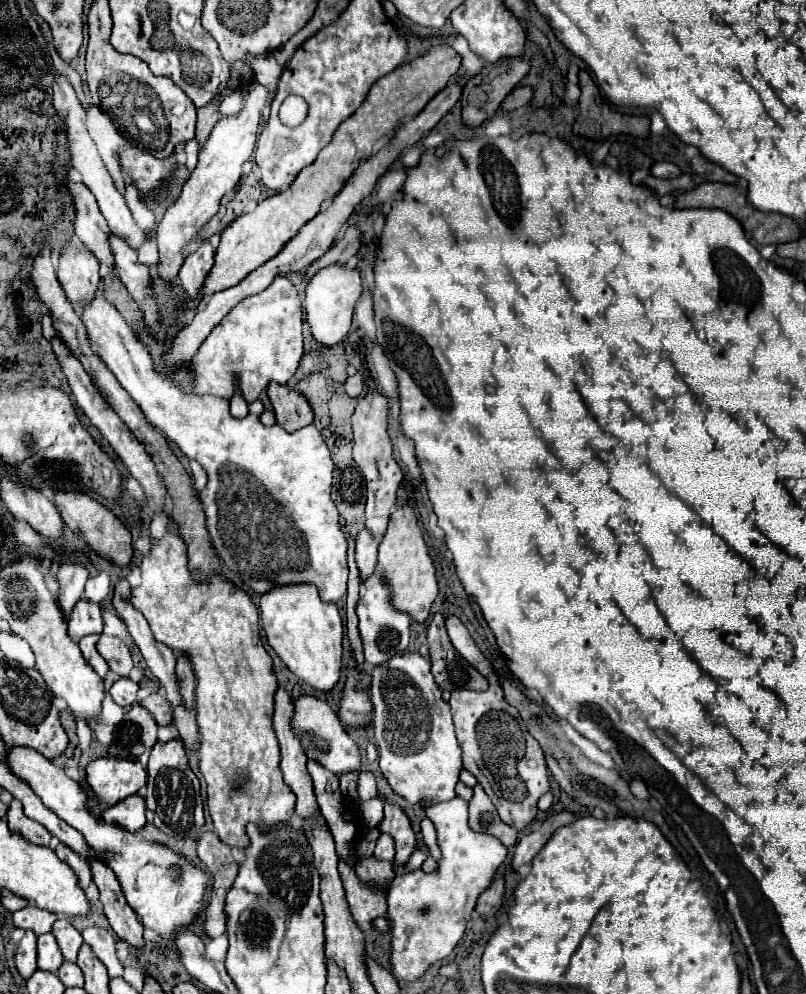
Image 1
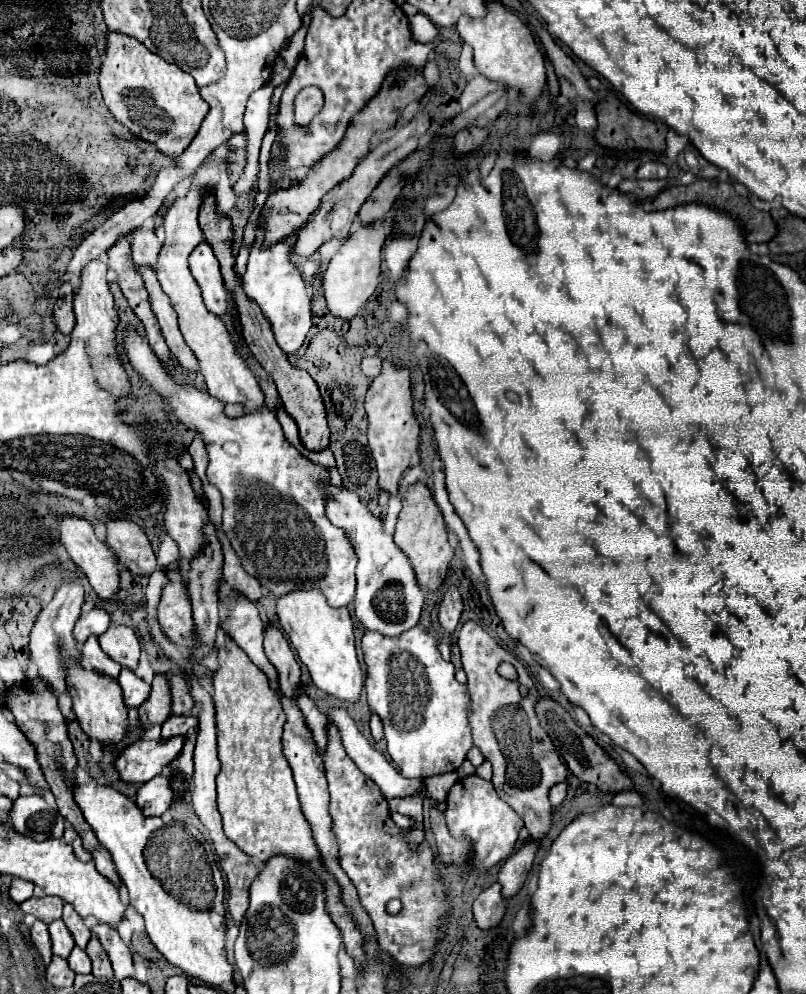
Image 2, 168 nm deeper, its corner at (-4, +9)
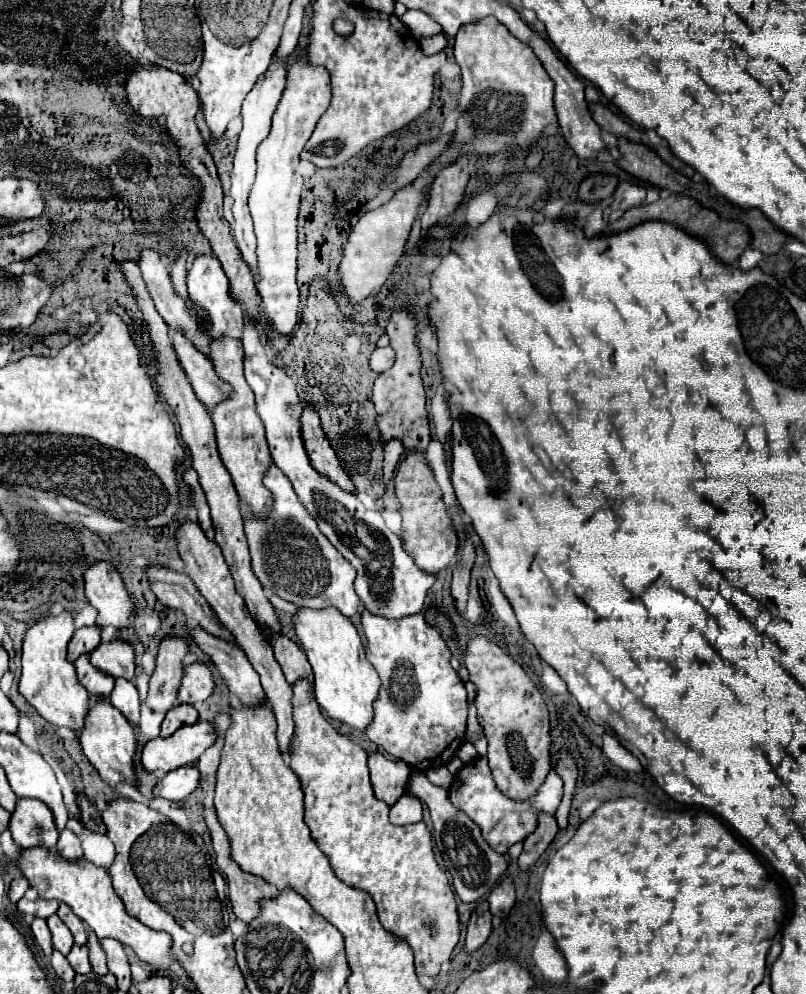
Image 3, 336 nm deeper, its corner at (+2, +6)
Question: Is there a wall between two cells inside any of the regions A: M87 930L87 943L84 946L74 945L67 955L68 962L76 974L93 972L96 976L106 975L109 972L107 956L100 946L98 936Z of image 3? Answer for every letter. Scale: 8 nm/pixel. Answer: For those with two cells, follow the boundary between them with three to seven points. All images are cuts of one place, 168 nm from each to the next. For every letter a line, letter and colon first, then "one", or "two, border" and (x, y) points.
A: two, border (85, 944), (88, 950), (87, 955), (91, 971)

